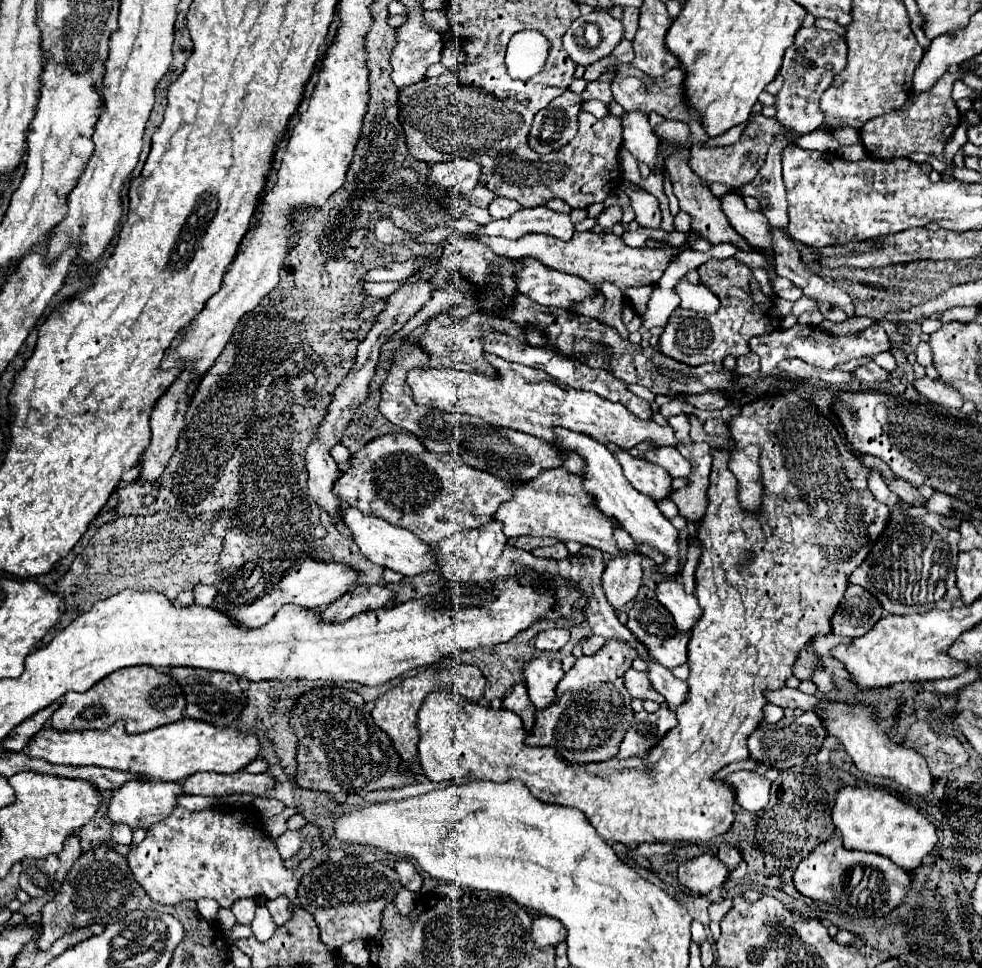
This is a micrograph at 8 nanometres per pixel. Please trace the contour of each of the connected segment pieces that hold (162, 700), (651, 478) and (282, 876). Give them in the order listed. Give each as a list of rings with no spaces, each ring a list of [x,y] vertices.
[[[131,666],[115,674],[109,674],[103,682],[97,682],[87,692],[71,692],[63,698],[61,708],[51,716],[49,726],[63,732],[99,730],[109,728],[115,720],[125,720],[125,732],[141,734],[163,724],[177,722],[183,718],[185,698],[179,684],[165,672],[153,666]]]
[[[627,450],[615,452],[615,458],[617,458],[619,464],[623,466],[625,478],[627,478],[627,480],[633,484],[633,488],[637,488],[641,494],[649,496],[649,498],[655,500],[655,502],[669,498],[673,478],[667,474],[667,470],[663,470],[663,468],[659,468],[659,466],[647,462],[647,460],[633,458]]]
[[[181,806],[151,826],[143,842],[131,844],[127,862],[147,896],[159,904],[213,898],[219,906],[229,908],[239,898],[277,898],[285,894],[291,898],[291,910],[295,908],[295,894],[303,874],[317,866],[315,858],[307,856],[297,868],[285,868],[255,808],[189,812]]]

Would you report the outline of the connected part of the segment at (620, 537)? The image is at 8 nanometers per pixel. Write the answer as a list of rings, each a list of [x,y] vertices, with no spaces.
[[[611,518],[611,522],[615,522],[615,540],[619,550],[623,550],[623,554],[607,562],[607,568],[603,572],[603,590],[609,604],[617,610],[623,604],[627,604],[631,598],[635,598],[641,586],[643,556],[635,550],[635,542],[627,534],[627,530],[619,526],[619,520]]]

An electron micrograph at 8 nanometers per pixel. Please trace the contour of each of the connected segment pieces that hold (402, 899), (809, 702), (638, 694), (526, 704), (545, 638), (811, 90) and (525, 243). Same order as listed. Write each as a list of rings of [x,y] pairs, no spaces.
[[[401,888],[401,896],[395,896],[395,908],[399,910],[399,914],[403,914],[403,916],[407,916],[411,910],[413,910],[413,904],[415,904],[415,894],[413,892],[409,892],[409,890],[405,890],[405,888]]]
[[[781,688],[775,692],[767,692],[767,700],[771,704],[777,704],[781,708],[801,708],[801,710],[815,710],[815,706],[819,706],[819,702],[823,700],[819,694],[803,694],[801,690],[793,690],[793,688]]]
[[[627,670],[625,672],[625,686],[629,690],[629,694],[633,698],[639,698],[639,700],[655,700],[655,702],[663,702],[665,698],[651,686],[649,678],[645,676],[645,672],[637,672],[637,670]]]
[[[519,682],[519,684],[511,690],[511,694],[503,698],[503,708],[507,708],[507,710],[515,712],[517,716],[521,716],[525,730],[527,730],[527,732],[531,730],[531,726],[533,726],[533,722],[535,722],[535,712],[537,712],[537,708],[533,706],[533,702],[531,702],[529,696],[527,696],[525,682]]]
[[[553,628],[553,630],[543,630],[535,638],[535,648],[537,650],[561,650],[569,642],[569,630],[563,628]]]
[[[817,26],[801,28],[795,34],[793,46],[785,52],[783,66],[781,66],[781,76],[785,78],[783,88],[777,94],[777,120],[799,134],[809,134],[817,130],[823,124],[823,114],[819,110],[819,98],[823,96],[823,90],[831,86],[835,80],[835,74],[843,70],[847,64],[847,44],[845,40],[827,30],[819,30]]]
[[[575,232],[569,242],[545,236],[545,234],[525,234],[523,238],[509,240],[509,238],[497,238],[497,236],[477,236],[479,244],[491,248],[495,254],[503,258],[537,258],[545,266],[551,266],[555,270],[563,270],[565,274],[577,274],[583,280],[591,282],[593,286],[599,286],[601,282],[609,280],[617,284],[623,290],[623,298],[627,300],[625,288],[627,286],[645,286],[653,284],[661,278],[667,264],[683,250],[683,248],[671,248],[663,246],[659,250],[641,246],[641,248],[629,248],[623,244],[623,240],[611,232]]]

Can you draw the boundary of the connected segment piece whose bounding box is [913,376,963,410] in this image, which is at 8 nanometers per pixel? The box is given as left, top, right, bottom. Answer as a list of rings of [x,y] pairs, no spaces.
[[[927,376],[915,380],[915,392],[921,394],[923,398],[927,398],[933,404],[939,404],[943,408],[951,408],[951,410],[959,410],[963,406],[963,398],[959,396],[957,390],[945,386],[941,380],[929,380]]]

